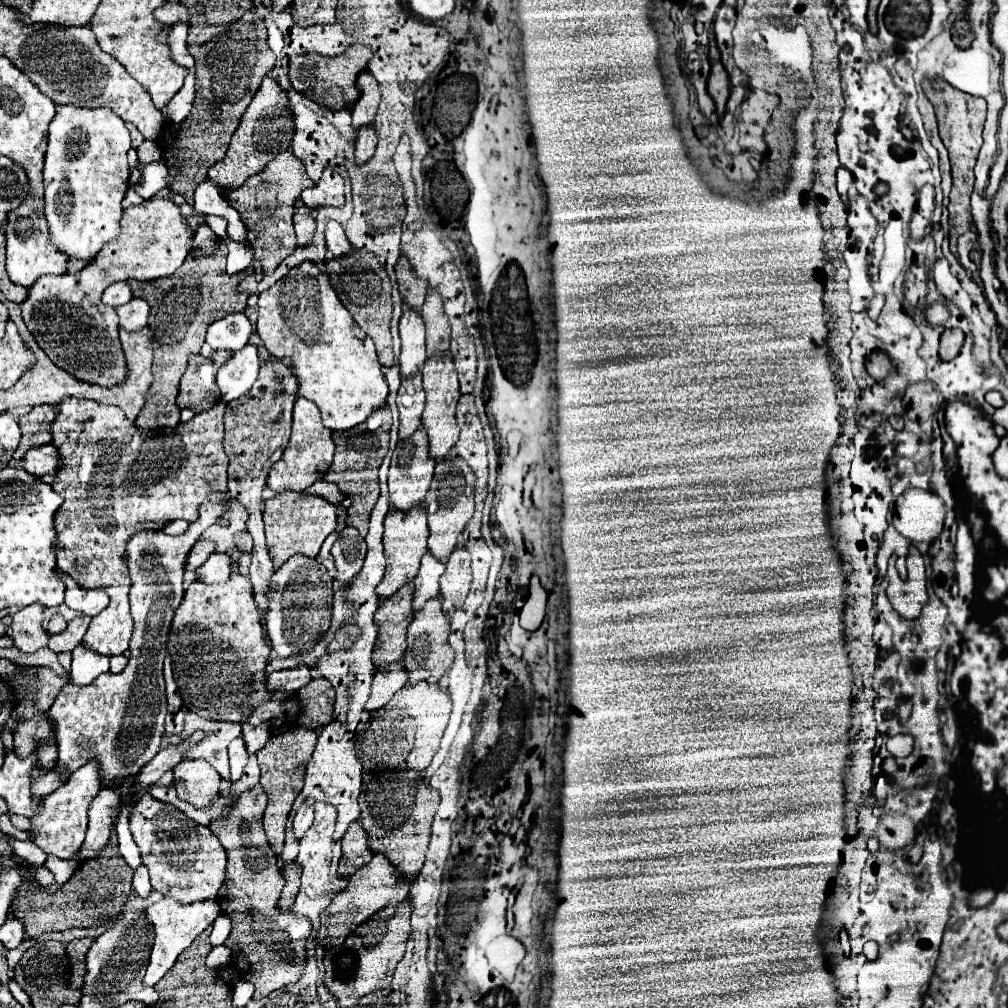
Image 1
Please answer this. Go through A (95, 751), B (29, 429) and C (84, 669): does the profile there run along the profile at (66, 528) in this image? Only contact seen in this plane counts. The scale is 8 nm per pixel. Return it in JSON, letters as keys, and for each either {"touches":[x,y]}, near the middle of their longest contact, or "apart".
{"A":{"touches":[131,581]},"B":{"touches":[52,424]},"C":{"touches":[94,650]}}

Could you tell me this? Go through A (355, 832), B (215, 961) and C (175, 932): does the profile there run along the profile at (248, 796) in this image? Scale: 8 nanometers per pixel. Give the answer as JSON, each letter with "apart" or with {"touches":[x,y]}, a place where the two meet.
{"A":"apart","B":{"touches":[229,948]},"C":{"touches":[219,905]}}

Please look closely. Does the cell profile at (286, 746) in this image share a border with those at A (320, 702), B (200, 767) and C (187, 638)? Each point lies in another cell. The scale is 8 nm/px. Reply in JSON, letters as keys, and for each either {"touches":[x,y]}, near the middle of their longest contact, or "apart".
{"A":{"touches":[307,729]},"B":"apart","C":{"touches":[284,732]}}

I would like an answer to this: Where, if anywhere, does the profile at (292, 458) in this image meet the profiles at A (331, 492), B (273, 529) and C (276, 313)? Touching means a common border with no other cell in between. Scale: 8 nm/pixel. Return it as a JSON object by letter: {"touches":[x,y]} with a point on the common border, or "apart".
{"A":{"touches":[314,483]},"B":{"touches":[292,491]},"C":{"touches":[319,412]}}

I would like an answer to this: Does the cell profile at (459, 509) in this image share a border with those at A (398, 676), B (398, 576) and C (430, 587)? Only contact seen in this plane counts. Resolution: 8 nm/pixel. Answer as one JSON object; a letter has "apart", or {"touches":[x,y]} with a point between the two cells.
{"A":"apart","B":{"touches":[427,526]},"C":{"touches":[435,557]}}

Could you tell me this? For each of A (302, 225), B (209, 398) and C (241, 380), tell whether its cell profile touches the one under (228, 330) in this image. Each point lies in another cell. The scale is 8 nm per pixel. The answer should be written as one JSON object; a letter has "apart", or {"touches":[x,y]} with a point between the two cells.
{"A":"apart","B":{"touches":[222,350]},"C":{"touches":[241,347]}}

